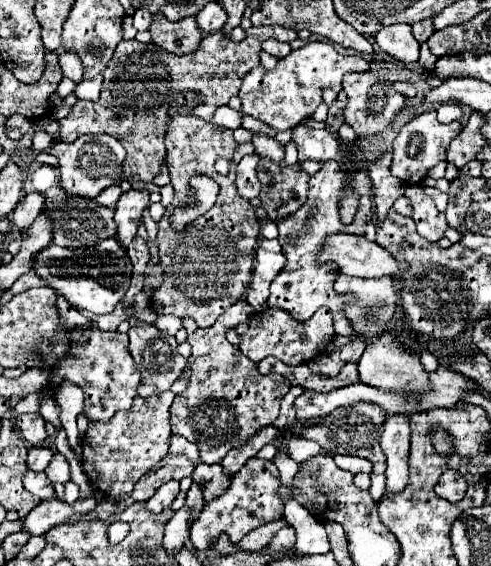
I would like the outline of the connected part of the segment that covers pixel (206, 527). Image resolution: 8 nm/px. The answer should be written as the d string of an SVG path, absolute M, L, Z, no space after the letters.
M253 457L245 463L245 467L233 475L231 487L217 499L205 505L205 509L199 515L199 521L193 523L191 527L191 543L197 549L211 549L219 535L227 535L229 541L235 545L241 541L249 531L281 519L283 515L283 503L277 493L281 481L279 481L279 471L273 461L265 461L259 457Z

